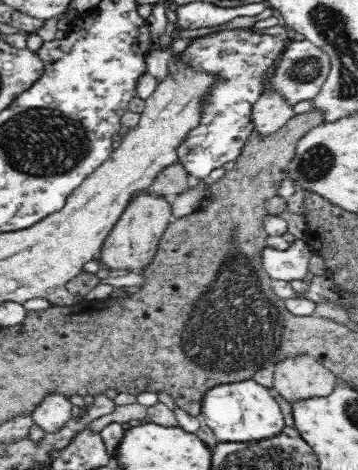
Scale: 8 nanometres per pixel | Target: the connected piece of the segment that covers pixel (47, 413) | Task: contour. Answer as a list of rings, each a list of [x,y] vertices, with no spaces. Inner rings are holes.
[[[50,392],[32,412],[33,422],[45,432],[56,432],[72,417],[72,406],[64,393]]]

